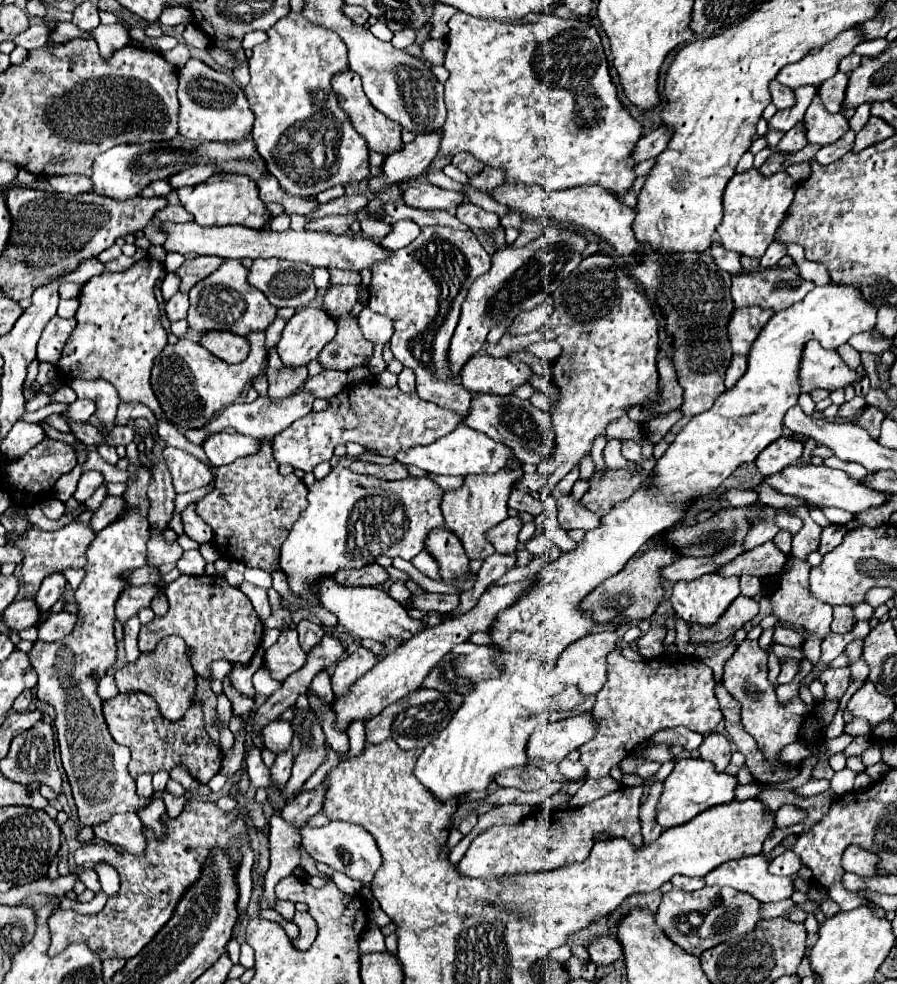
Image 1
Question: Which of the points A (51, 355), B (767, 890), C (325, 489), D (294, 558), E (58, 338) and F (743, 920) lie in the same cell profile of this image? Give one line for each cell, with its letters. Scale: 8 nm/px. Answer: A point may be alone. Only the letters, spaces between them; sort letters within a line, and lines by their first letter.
A E
B
C D
F

